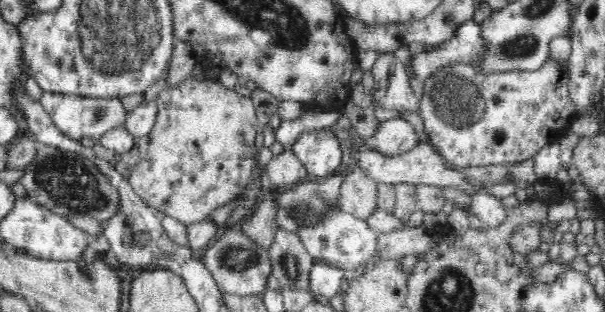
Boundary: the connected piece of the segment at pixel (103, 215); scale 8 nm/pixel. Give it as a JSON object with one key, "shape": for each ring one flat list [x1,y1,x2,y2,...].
{"shape":[[44,145,39,146,34,162,24,168,20,182,25,186,28,198,63,217,73,213,82,215,96,209,96,222,105,227,121,209,118,189,94,167,92,161]]}

